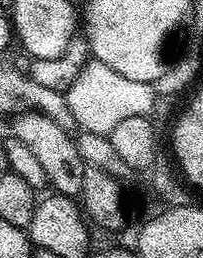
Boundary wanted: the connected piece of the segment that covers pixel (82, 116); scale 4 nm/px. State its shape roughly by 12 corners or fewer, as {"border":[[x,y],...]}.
{"border":[[89,60],[67,97],[82,131],[150,117],[154,83]]}

